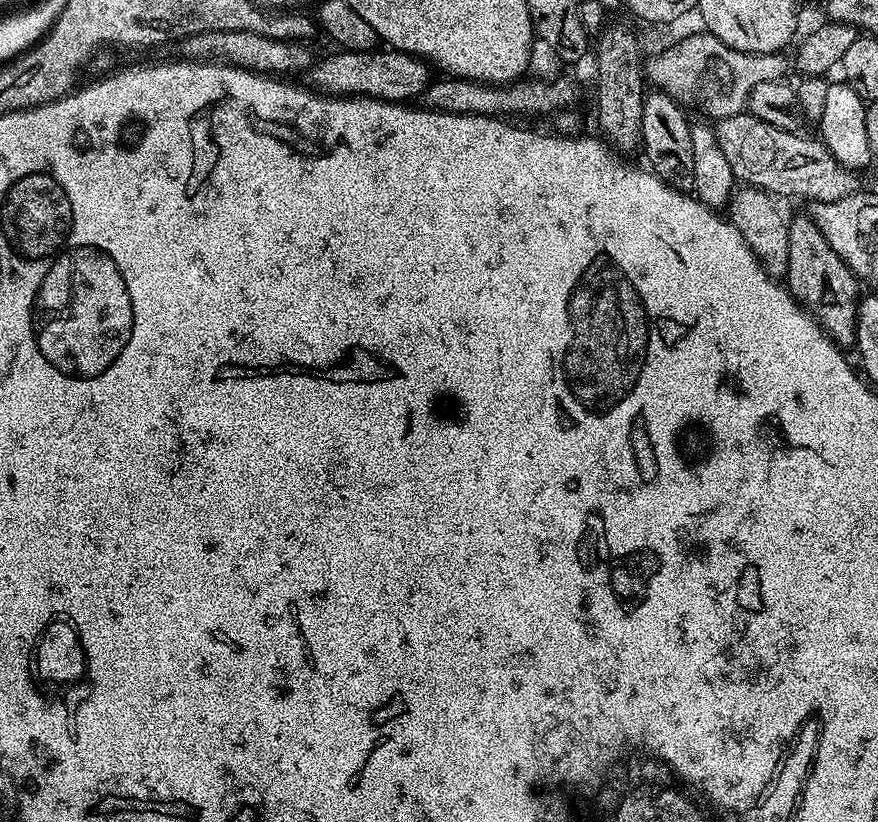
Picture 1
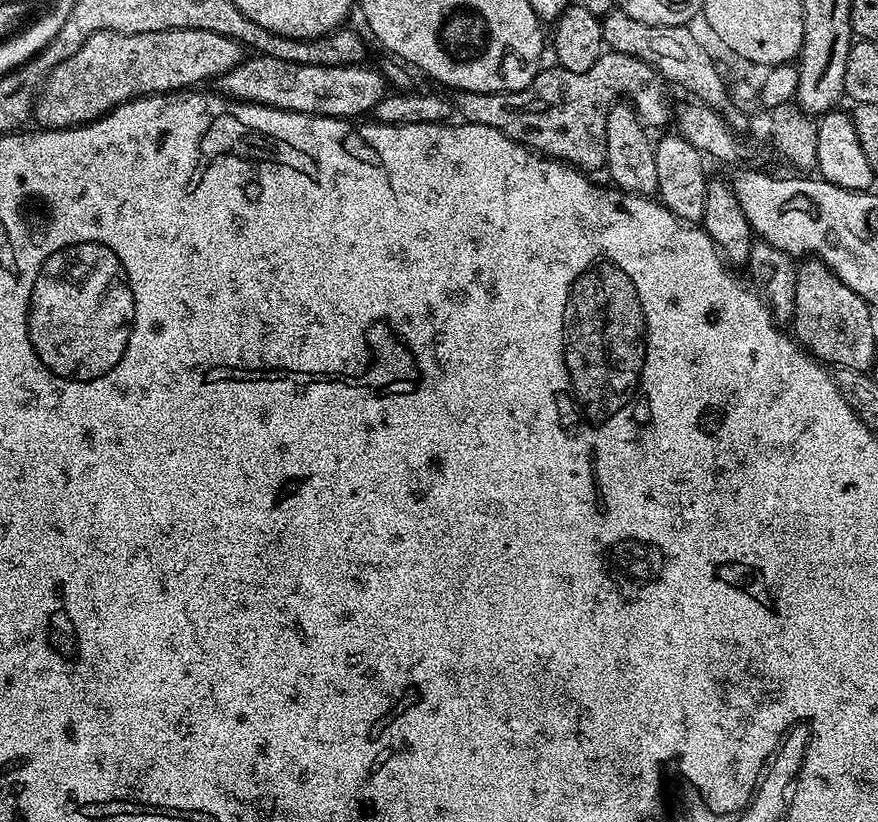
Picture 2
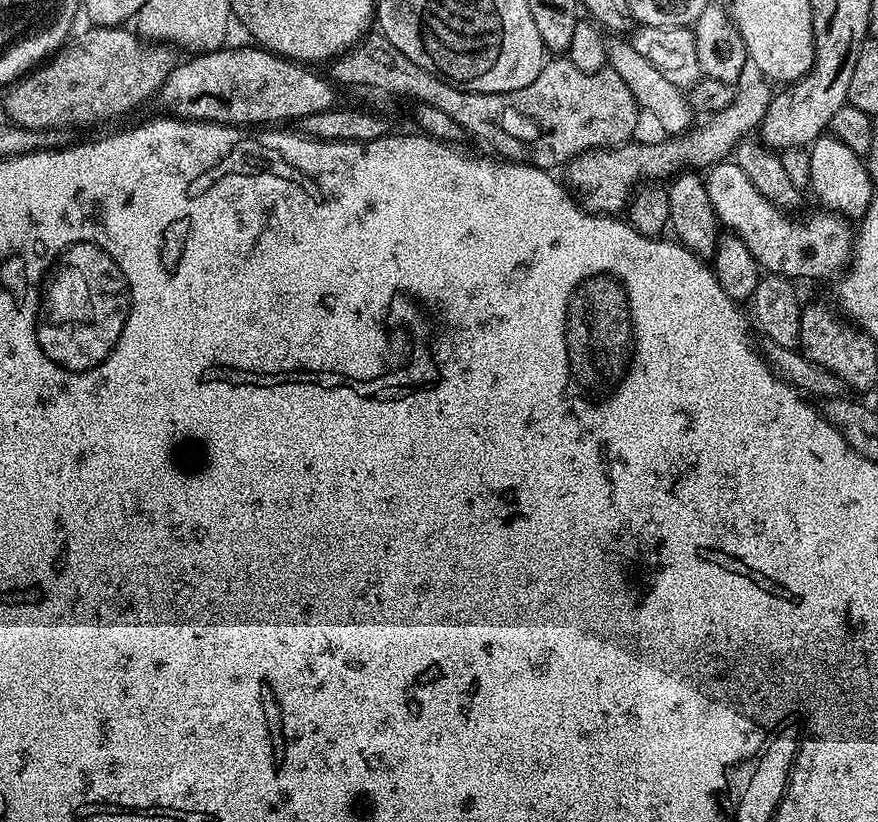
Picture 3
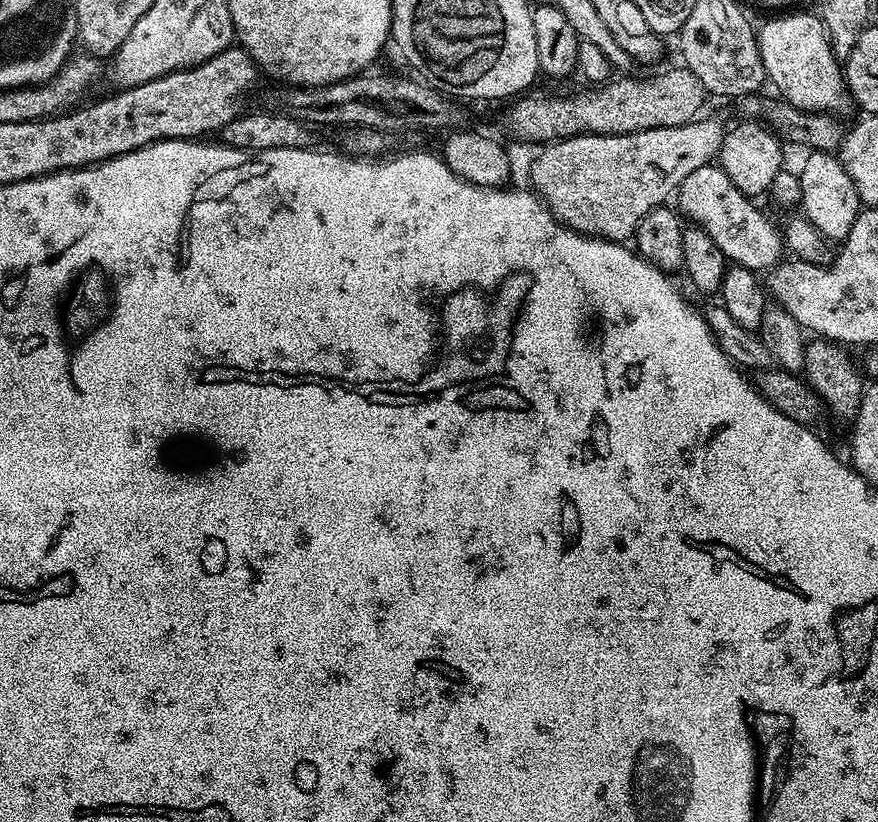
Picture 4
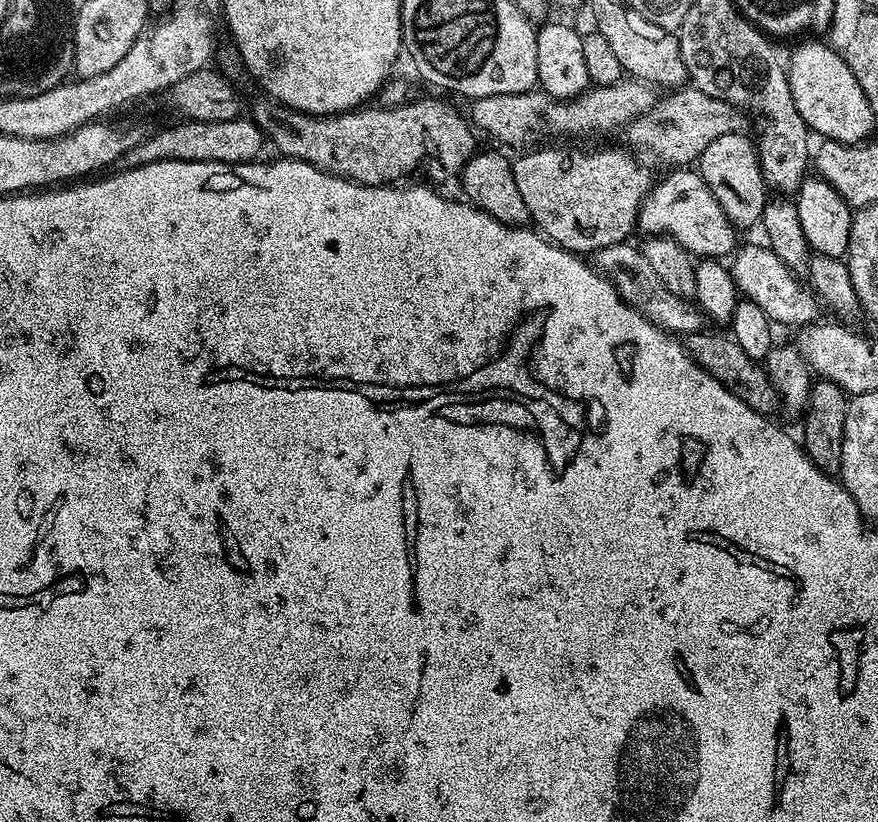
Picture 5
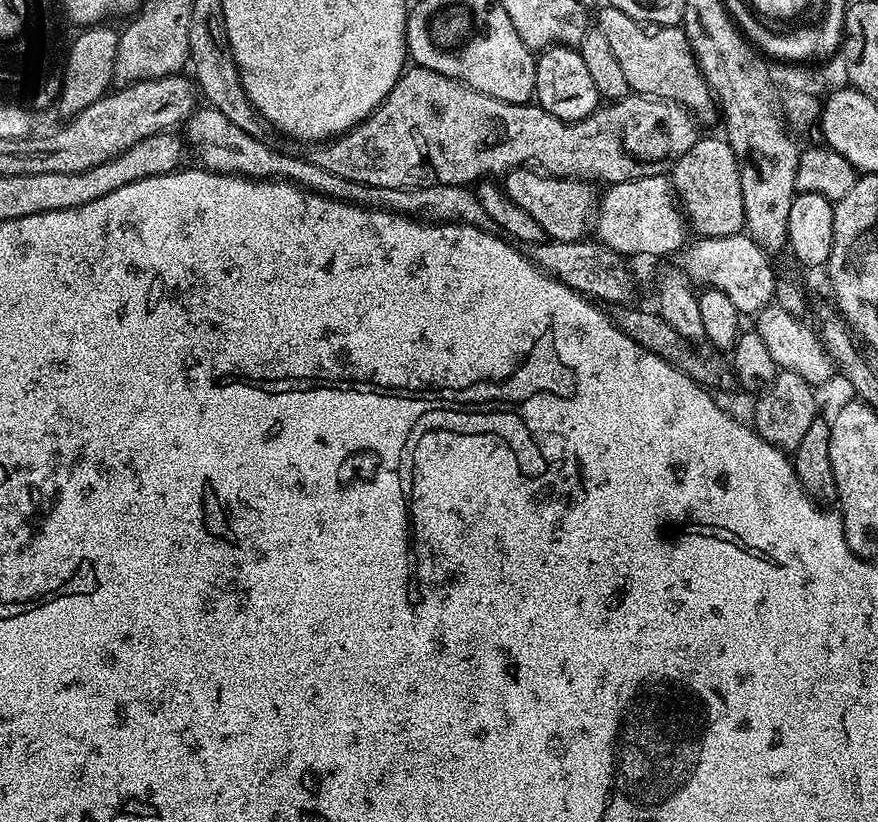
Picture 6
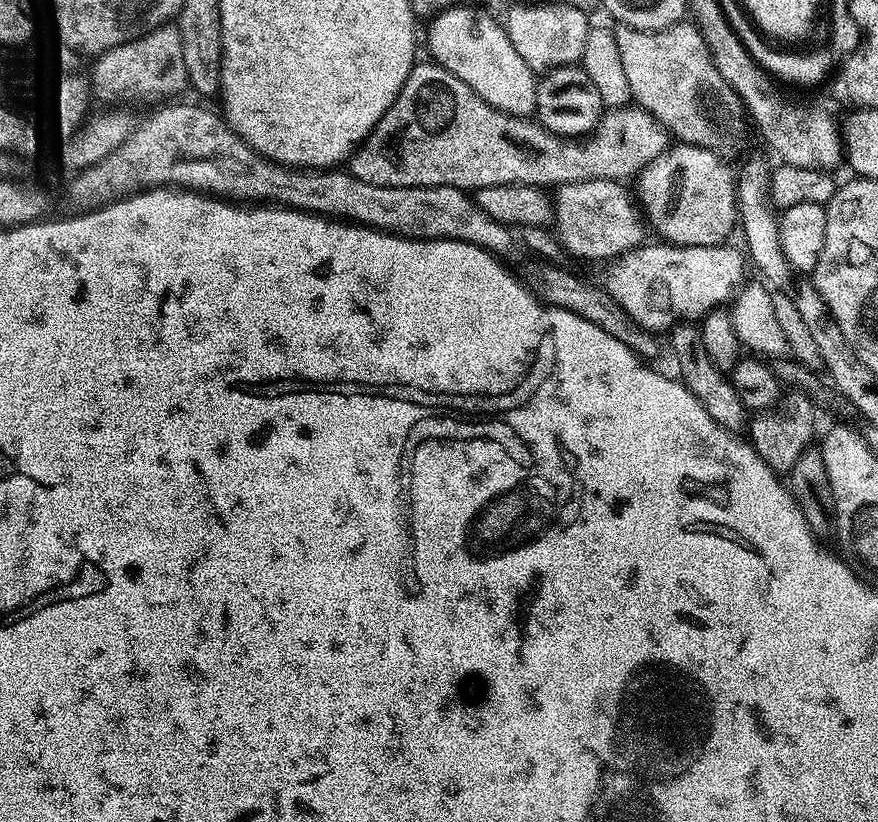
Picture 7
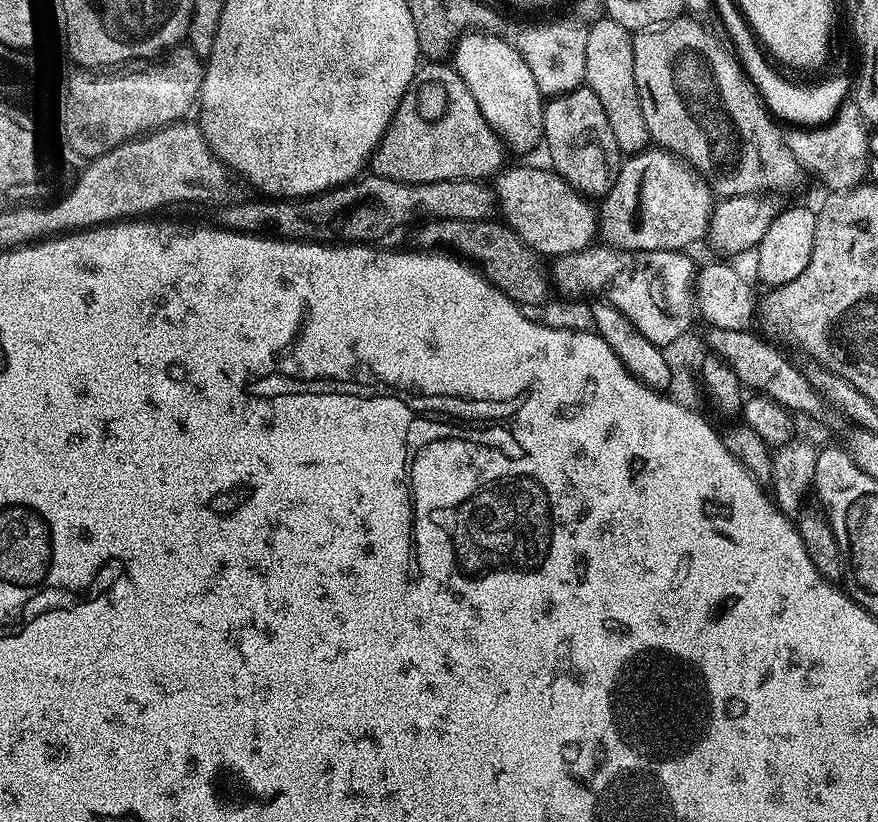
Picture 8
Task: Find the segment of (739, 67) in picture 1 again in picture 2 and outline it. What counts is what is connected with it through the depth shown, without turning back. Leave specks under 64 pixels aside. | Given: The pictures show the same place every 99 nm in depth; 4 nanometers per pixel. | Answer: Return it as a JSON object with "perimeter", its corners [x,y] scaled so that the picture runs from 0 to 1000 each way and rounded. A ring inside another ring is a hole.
{"perimeter":[[[696,61],[685,62],[681,75],[677,75],[672,85],[663,85],[663,90],[654,90],[637,80],[628,82],[621,82],[612,88],[604,105],[589,112],[521,111],[517,117],[517,131],[523,145],[535,151],[563,153],[563,158],[572,158],[581,169],[596,175],[598,180],[604,180],[621,192],[640,195],[644,200],[649,200],[670,212],[674,212],[678,204],[689,203],[688,145],[692,133],[707,119],[719,125],[729,141],[729,150],[739,157],[752,156],[760,146],[762,150],[763,136],[760,136],[761,127],[756,123],[763,111],[762,103],[740,79],[718,66]]]}

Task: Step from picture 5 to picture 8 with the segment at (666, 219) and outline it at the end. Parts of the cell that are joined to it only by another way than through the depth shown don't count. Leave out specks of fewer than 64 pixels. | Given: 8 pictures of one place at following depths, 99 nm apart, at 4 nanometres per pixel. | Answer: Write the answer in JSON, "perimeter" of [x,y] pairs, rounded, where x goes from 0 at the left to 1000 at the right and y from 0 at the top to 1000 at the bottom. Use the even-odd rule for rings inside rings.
{"perimeter":[[[628,203],[621,204],[588,204],[571,224],[567,224],[567,238],[579,252],[576,271],[583,281],[588,282],[616,313],[637,314],[647,311],[651,307],[666,307],[675,300],[678,287],[681,287],[681,258],[673,242],[666,241],[655,234],[640,215]]]}

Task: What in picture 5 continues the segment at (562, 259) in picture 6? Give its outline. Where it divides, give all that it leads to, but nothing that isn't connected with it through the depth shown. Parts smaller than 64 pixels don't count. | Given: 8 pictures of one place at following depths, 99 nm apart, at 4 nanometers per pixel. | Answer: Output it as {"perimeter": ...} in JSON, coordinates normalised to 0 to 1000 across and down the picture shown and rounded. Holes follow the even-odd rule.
{"perimeter":[[[720,294],[690,299],[677,308],[677,325],[680,331],[692,337],[704,358],[719,375],[724,375],[743,394],[749,395],[762,406],[796,404],[803,398],[804,386],[792,369],[772,363],[759,353],[759,347],[749,338],[749,332],[736,319],[732,305]]]}

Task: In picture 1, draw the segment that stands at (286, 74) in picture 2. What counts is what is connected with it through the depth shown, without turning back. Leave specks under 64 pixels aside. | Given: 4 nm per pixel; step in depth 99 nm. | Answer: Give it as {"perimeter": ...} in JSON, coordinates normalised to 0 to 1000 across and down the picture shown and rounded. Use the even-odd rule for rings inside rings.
{"perimeter":[[[450,61],[426,63],[379,62],[379,68],[369,67],[349,89],[350,101],[370,117],[420,117],[427,122],[469,124],[479,117],[490,101],[489,79],[476,68]]]}

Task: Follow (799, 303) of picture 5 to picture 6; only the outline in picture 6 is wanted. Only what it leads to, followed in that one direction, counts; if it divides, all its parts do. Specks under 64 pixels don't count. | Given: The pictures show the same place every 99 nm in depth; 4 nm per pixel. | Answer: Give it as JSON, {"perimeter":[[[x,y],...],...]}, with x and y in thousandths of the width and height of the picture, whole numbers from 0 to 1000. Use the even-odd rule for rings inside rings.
{"perimeter":[[[837,282],[835,287],[804,287],[794,293],[777,307],[777,330],[789,347],[822,353],[844,382],[863,382],[880,369],[886,336],[879,332],[876,308],[864,302],[855,287]]]}

